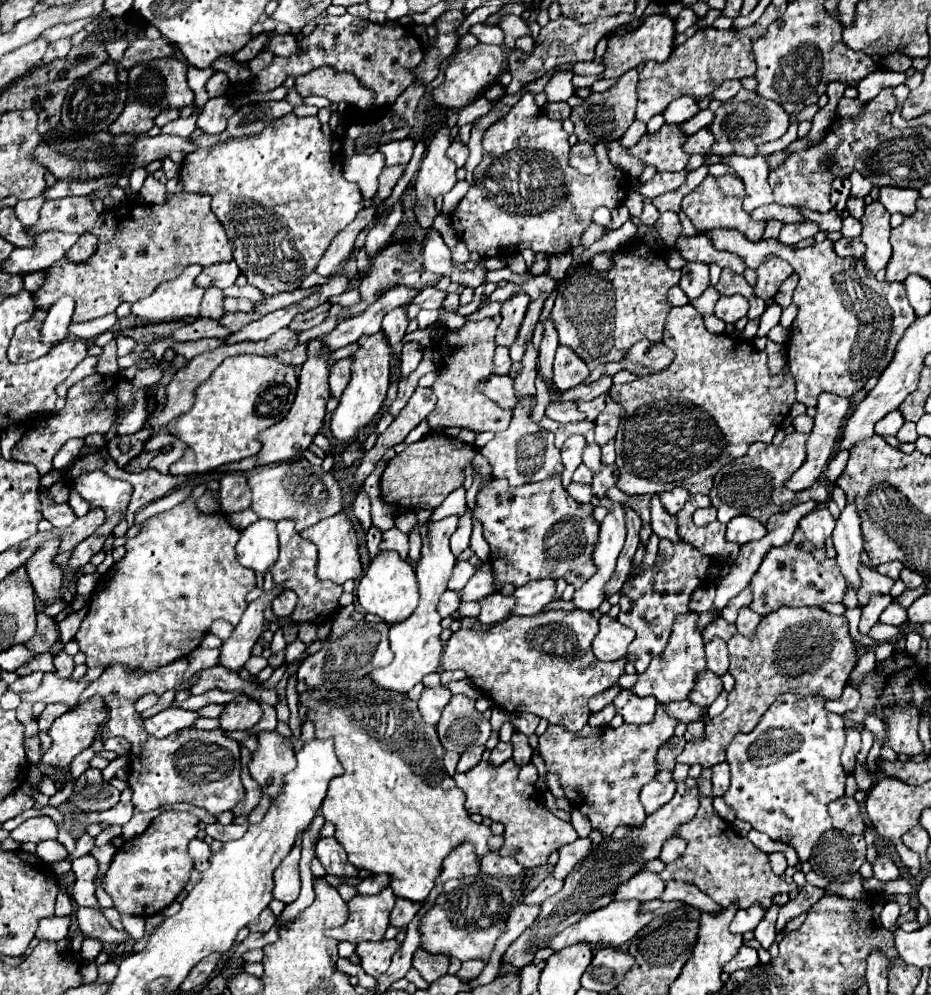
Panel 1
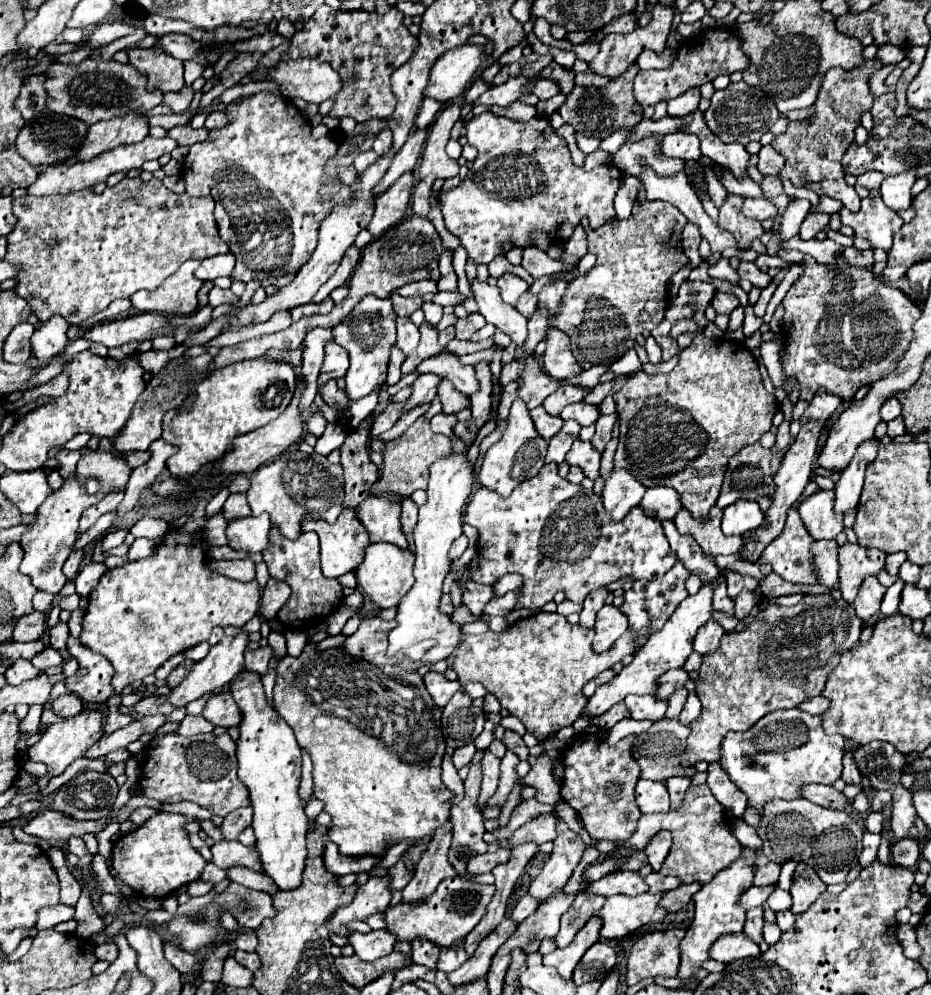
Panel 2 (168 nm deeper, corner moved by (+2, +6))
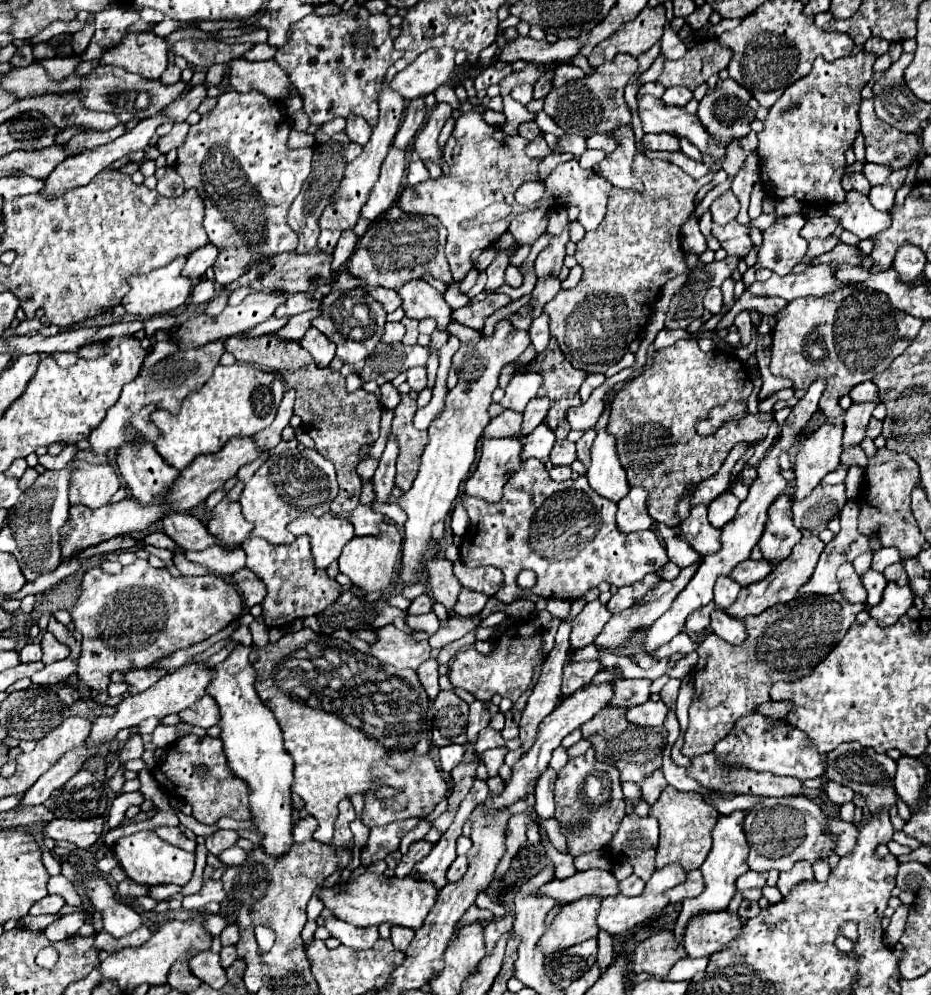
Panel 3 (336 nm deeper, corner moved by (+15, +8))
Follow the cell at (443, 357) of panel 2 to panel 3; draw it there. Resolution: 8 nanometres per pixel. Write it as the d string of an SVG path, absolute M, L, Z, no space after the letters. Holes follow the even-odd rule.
M379 343L377 349L369 355L365 369L361 371L361 379L363 381L375 381L377 377L385 377L389 381L393 381L399 373L405 373L411 367L427 367L427 359L431 355L439 357L439 349L433 347L421 347L421 345L413 345L407 347L403 343L393 343L393 345L385 345Z

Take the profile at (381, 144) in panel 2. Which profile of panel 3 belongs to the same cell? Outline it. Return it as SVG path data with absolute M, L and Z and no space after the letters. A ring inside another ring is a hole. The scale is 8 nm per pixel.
M347 117L347 127L345 127L345 133L349 135L351 141L359 143L359 145L365 145L371 137L371 125L363 119L363 117Z

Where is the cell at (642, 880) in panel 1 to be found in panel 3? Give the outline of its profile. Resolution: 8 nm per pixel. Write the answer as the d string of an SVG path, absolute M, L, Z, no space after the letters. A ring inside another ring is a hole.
M589 869L589 871L577 871L575 875L563 881L553 879L551 883L541 887L541 893L553 897L555 901L571 903L585 895L595 895L595 897L619 895L619 881L611 871Z

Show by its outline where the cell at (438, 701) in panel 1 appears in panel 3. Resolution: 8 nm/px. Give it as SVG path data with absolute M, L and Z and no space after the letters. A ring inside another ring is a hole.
M427 659L427 661L417 669L419 681L421 681L421 685L425 687L425 691L427 691L427 695L429 695L431 701L433 701L433 699L437 697L437 693L439 693L439 683L437 683L439 673L437 673L437 669L439 669L437 659Z

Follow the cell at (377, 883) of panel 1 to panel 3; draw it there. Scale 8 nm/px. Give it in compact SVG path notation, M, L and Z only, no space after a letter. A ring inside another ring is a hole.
M415 841L415 843L409 847L409 851L401 857L399 865L395 867L395 875L397 875L397 877L405 877L405 875L409 875L411 869L413 869L423 857L427 857L431 849L433 849L433 843L427 843L427 841Z

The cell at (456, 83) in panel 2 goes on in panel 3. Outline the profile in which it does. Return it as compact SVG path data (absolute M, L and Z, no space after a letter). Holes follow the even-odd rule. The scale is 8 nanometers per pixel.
M449 47L429 49L421 53L403 71L399 71L393 77L391 85L405 99L413 101L417 97L435 93L437 87L445 85L451 79L453 69L455 69L455 49Z

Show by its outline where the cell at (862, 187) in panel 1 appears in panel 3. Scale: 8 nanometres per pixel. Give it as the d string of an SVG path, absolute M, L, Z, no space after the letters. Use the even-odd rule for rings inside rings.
M865 163L865 167L863 167L863 175L869 179L869 183L871 185L881 185L885 179L887 179L887 175L891 173L891 169L889 167L885 167L885 165L873 165L873 163Z

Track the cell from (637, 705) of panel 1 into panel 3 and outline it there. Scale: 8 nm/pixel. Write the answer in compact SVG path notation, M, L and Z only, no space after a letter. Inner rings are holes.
M647 701L643 705L637 705L633 709L627 709L627 721L631 723L637 723L637 725L643 725L643 727L653 727L653 725L663 725L665 717L667 717L667 705L663 701Z

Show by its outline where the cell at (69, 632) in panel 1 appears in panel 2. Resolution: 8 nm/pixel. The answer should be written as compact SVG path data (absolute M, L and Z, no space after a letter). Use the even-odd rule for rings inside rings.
M58 623L50 629L50 647L54 647L64 657L64 663L70 657L68 649L66 649L66 639L68 639L68 625L66 623Z

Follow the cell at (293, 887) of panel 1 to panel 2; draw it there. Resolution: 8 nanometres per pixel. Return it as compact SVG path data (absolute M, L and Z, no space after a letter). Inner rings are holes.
M242 671L232 683L230 693L240 707L240 739L236 741L238 777L250 791L250 803L254 809L252 829L256 833L256 847L262 855L264 873L280 889L296 889L302 879L306 861L306 833L308 817L298 797L298 785L302 775L302 749L296 743L290 725L274 711L266 701L262 681L258 673Z

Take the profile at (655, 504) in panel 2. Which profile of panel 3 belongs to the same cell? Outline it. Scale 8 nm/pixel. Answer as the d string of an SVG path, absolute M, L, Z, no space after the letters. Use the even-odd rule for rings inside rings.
M631 487L629 495L617 503L619 505L617 525L623 533L643 531L655 525L653 517L649 517L649 511L647 511L647 499L649 499L649 493L645 493L645 489Z

